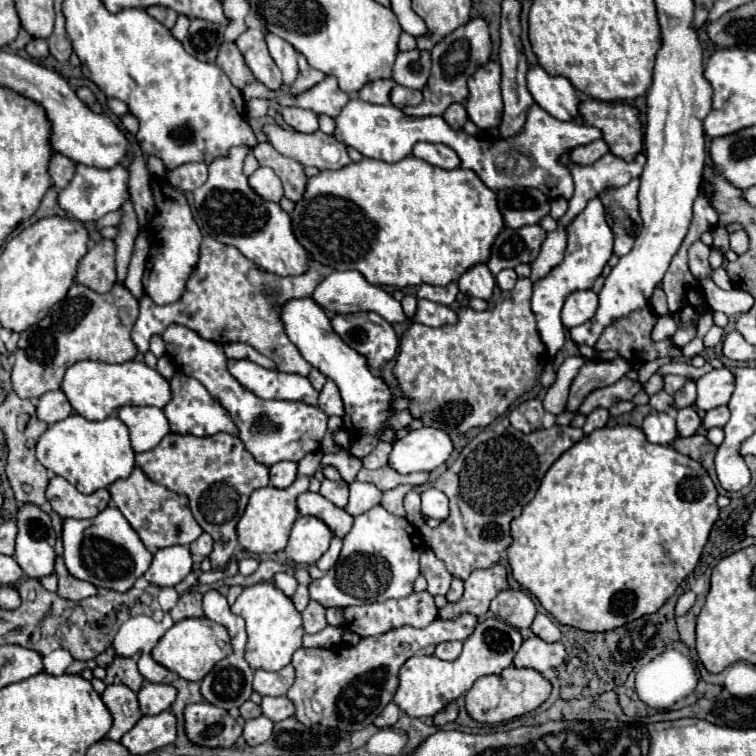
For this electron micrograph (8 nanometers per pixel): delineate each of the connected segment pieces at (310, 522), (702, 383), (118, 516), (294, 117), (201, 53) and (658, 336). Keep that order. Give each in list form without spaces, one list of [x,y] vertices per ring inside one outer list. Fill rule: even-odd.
[[[303,515],[295,521],[285,553],[289,559],[301,565],[313,565],[327,549],[333,539],[333,531],[317,517]]]
[[[727,367],[713,369],[697,381],[697,409],[709,411],[727,405],[735,391],[735,375]]]
[[[107,507],[93,519],[83,521],[65,519],[63,545],[65,545],[63,559],[73,577],[93,583],[95,587],[113,589],[119,593],[129,591],[153,561],[153,555],[145,549],[139,535],[133,531],[129,521],[117,507]]]
[[[275,105],[275,109],[277,113],[281,113],[283,121],[299,133],[313,133],[319,129],[317,115],[313,111],[301,107],[285,107],[285,105]]]
[[[193,19],[191,27],[189,27],[189,35],[183,41],[183,47],[195,59],[215,63],[217,53],[223,45],[223,33],[225,33],[225,29],[219,23]]]
[[[665,315],[665,317],[659,317],[657,319],[657,323],[655,323],[653,331],[651,331],[651,337],[655,341],[663,341],[663,339],[671,337],[675,331],[677,331],[677,325],[673,323],[673,317],[671,315]]]

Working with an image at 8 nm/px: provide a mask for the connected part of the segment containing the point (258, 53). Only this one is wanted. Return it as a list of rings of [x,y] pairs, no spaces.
[[[247,29],[245,33],[239,35],[237,47],[243,53],[243,57],[245,57],[247,65],[249,65],[249,69],[253,71],[253,75],[257,77],[257,81],[261,81],[263,85],[267,85],[273,91],[283,85],[281,71],[279,71],[279,67],[275,65],[275,61],[271,59],[271,55],[267,51],[263,31]]]

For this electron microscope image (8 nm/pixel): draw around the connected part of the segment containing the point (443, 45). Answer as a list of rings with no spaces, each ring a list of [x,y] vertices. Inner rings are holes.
[[[481,17],[471,19],[457,31],[443,37],[439,43],[435,43],[431,55],[433,55],[433,69],[431,69],[431,77],[423,89],[423,103],[417,107],[405,107],[403,109],[405,115],[413,115],[413,117],[443,115],[451,103],[455,103],[455,101],[463,103],[467,99],[467,95],[469,95],[467,77],[473,75],[473,71],[479,65],[487,63],[489,55],[491,55],[491,37],[489,37],[487,23]]]

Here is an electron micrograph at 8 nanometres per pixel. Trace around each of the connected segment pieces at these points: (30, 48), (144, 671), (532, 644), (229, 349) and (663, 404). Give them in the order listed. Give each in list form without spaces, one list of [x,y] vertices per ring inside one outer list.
[[[33,39],[27,47],[25,47],[25,51],[33,57],[33,59],[39,59],[39,57],[45,57],[45,55],[49,55],[49,49],[47,49],[47,41],[45,39]]]
[[[141,653],[141,657],[139,657],[139,671],[151,683],[171,683],[173,681],[173,673],[169,669],[165,669],[163,665],[159,665],[151,657],[151,653]]]
[[[531,637],[523,641],[519,653],[515,655],[515,667],[533,667],[535,671],[543,673],[547,669],[555,669],[565,659],[565,647],[561,641],[545,643],[539,637]]]
[[[227,343],[225,355],[233,357],[233,359],[249,359],[249,361],[253,361],[253,363],[265,367],[265,369],[275,369],[275,363],[269,357],[261,355],[255,347],[251,347],[247,343]]]
[[[659,391],[659,393],[651,395],[651,397],[649,397],[649,407],[653,407],[655,411],[669,411],[669,409],[675,409],[673,397],[667,395],[665,391]]]

